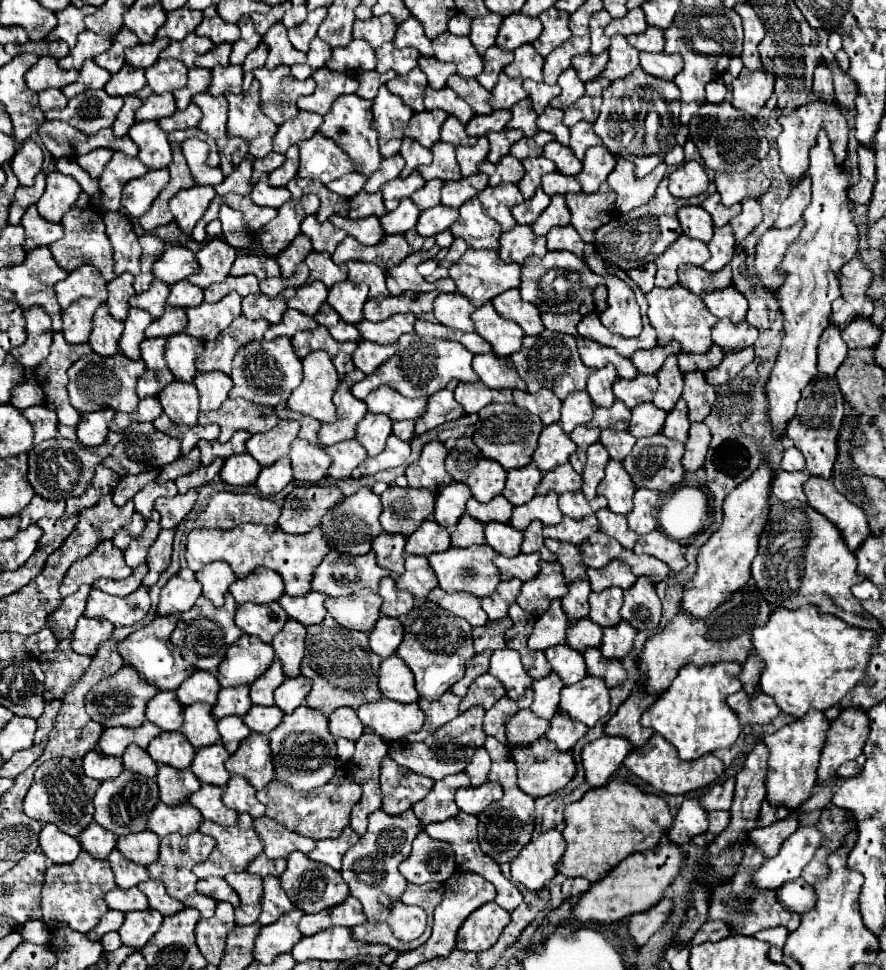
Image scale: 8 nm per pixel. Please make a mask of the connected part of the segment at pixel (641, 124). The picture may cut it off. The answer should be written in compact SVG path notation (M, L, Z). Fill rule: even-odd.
M640 67L626 79L614 81L604 91L600 115L594 123L596 135L604 145L636 165L640 177L648 175L664 161L664 155L676 145L676 131L680 127L680 91L672 81L646 75Z

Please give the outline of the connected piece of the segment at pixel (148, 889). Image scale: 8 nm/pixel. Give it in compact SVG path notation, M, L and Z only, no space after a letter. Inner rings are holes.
M148 879L146 883L140 883L138 889L148 897L150 907L156 909L156 911L160 911L162 915L174 915L174 913L178 913L178 911L184 909L184 905L182 905L178 899L172 899L172 897L166 893L162 881Z

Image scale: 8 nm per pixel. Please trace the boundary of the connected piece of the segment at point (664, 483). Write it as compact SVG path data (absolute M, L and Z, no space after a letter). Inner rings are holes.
M658 433L652 437L638 439L634 445L634 451L622 463L636 487L646 487L646 489L654 489L654 491L670 491L676 485L680 485L680 481L684 479L684 467L680 463L682 455L684 455L682 443L672 441Z

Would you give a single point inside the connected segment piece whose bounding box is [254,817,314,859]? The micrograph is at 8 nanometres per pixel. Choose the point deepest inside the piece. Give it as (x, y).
(278, 842)

